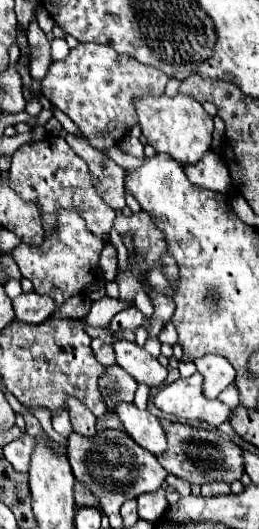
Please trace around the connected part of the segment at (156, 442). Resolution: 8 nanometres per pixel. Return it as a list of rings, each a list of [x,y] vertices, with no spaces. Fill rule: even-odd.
[[[117,404],[115,414],[123,422],[127,434],[147,452],[153,456],[159,456],[167,450],[167,438],[165,432],[155,416],[151,416],[147,410],[139,410],[135,404]]]

